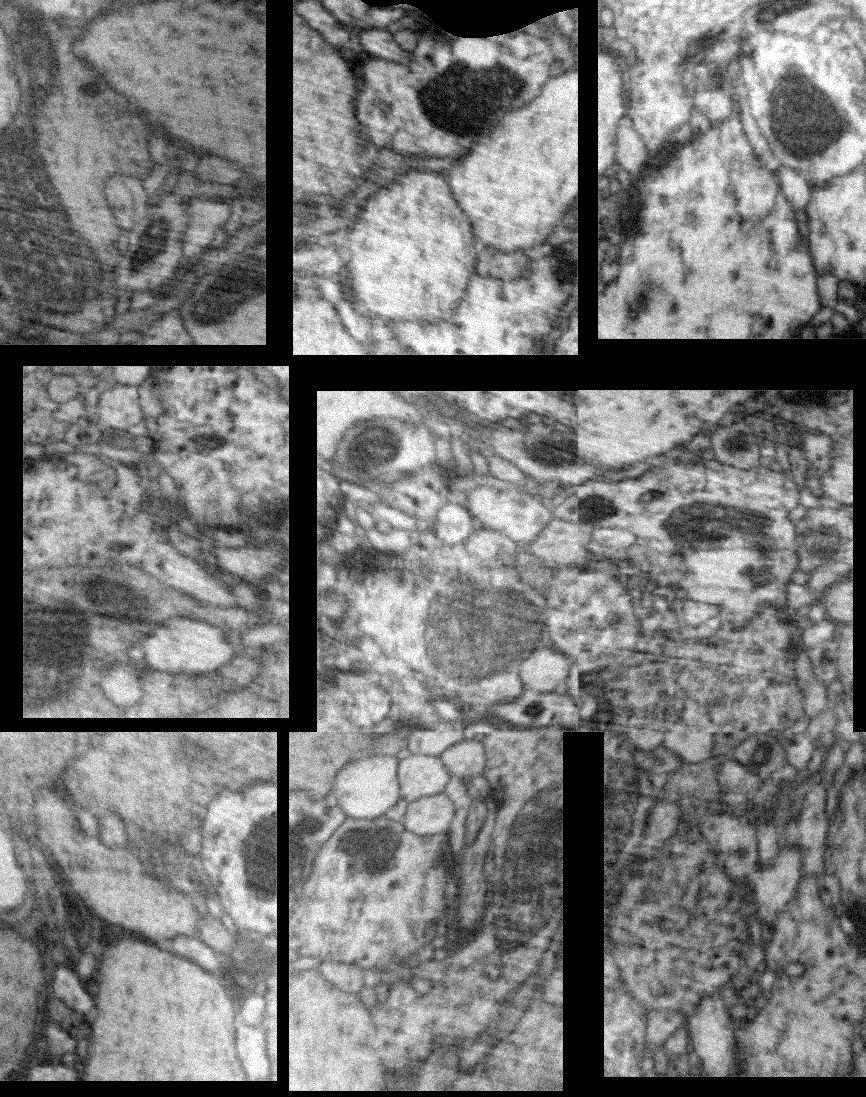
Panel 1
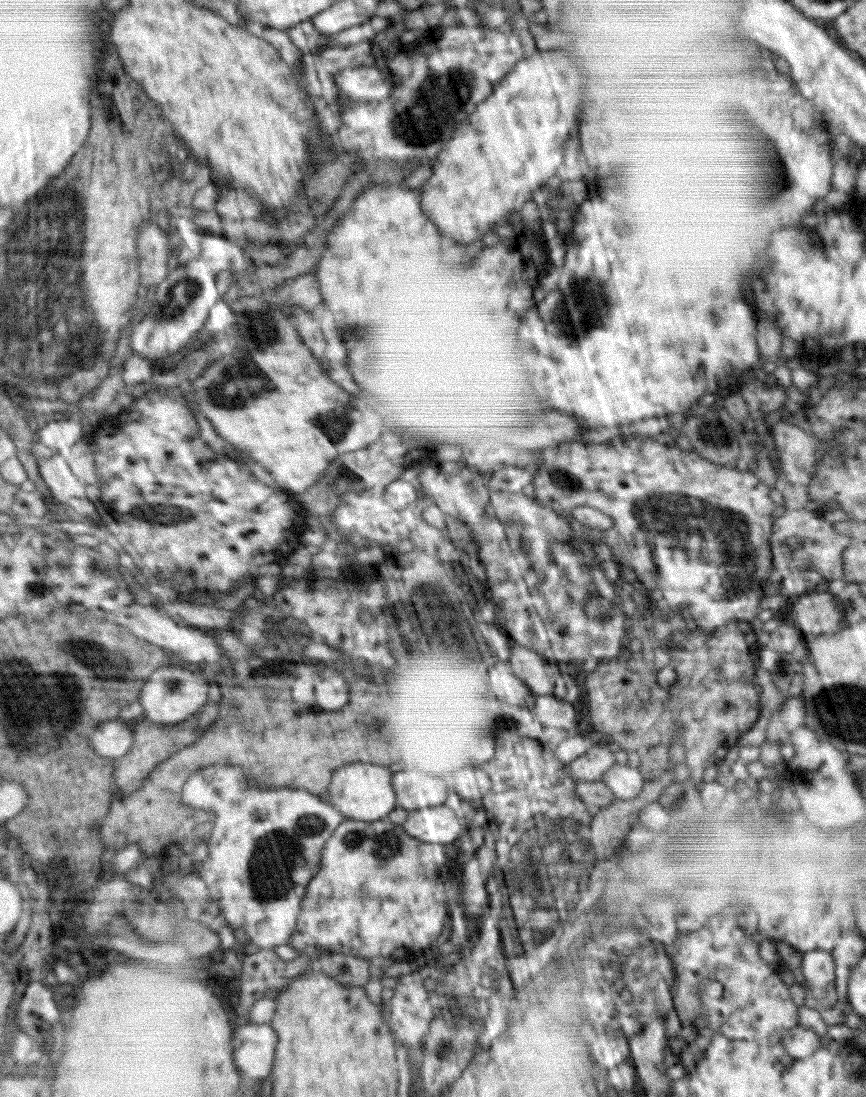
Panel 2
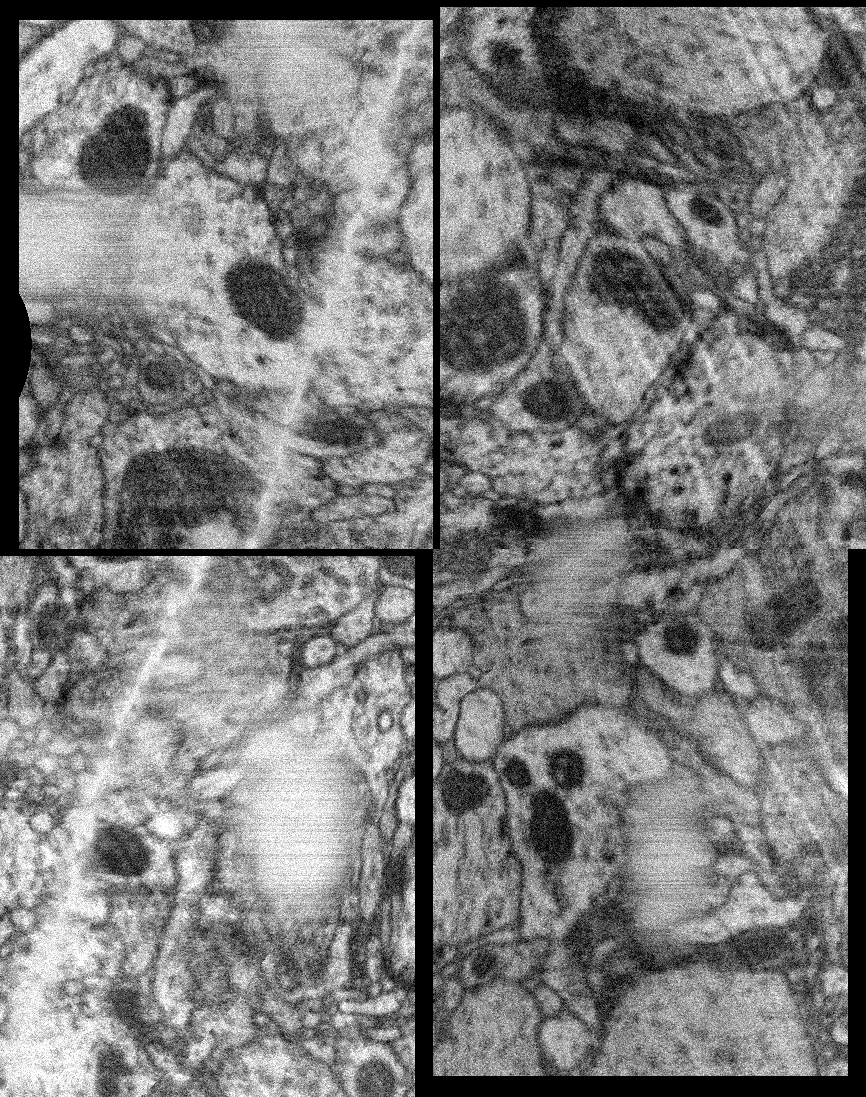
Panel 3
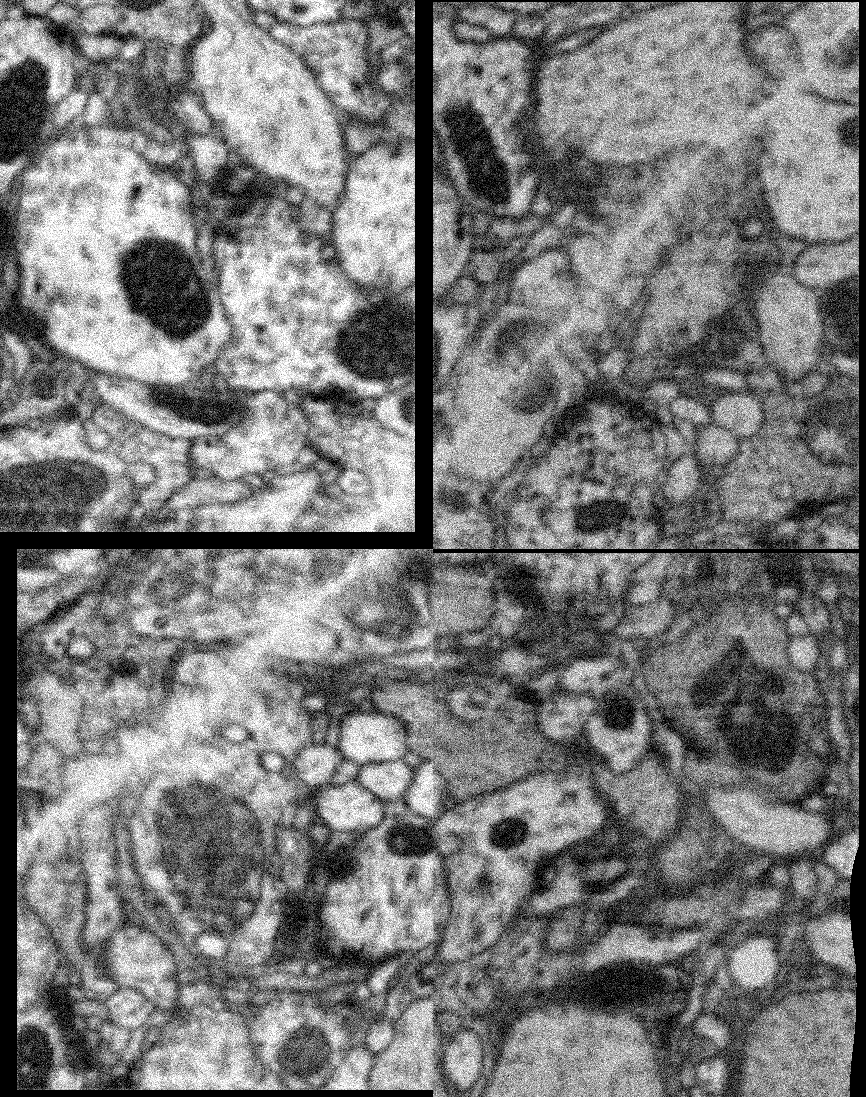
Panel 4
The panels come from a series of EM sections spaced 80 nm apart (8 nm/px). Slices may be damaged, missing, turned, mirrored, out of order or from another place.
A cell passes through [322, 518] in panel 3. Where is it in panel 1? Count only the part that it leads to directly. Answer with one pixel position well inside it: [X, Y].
[560, 543]

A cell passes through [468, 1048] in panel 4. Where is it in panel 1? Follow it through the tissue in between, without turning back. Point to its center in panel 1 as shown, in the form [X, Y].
[251, 1045]

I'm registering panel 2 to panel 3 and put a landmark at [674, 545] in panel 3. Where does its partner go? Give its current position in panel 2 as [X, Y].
[233, 603]

